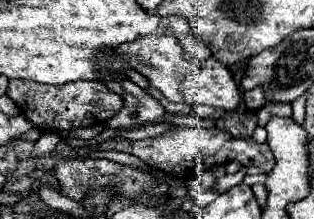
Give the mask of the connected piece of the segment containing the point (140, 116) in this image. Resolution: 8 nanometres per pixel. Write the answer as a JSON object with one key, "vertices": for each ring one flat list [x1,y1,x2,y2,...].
{"vertices":[[113,77,113,81,105,81,105,83,109,89,113,89,125,101,119,115,115,115,111,121,107,121,109,127,131,129,131,127,147,125,147,123,157,123,165,117,165,109,151,95,147,95,141,87,137,87,129,79]]}

